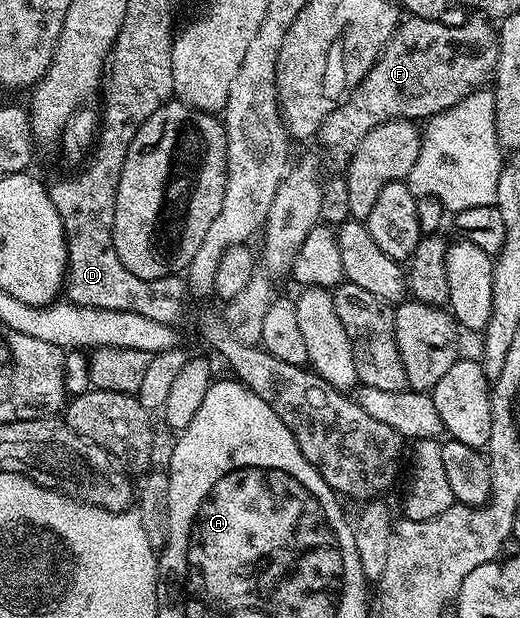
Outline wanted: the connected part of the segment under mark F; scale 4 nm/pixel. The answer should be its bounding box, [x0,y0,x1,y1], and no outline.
[316,16,498,162]

